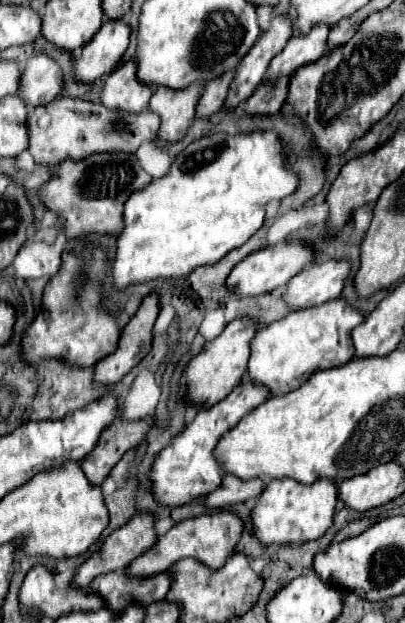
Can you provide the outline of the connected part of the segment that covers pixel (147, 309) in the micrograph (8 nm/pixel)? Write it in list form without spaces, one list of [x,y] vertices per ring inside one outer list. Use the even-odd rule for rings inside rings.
[[[149,293],[139,311],[125,325],[117,349],[101,359],[95,369],[95,381],[115,383],[121,381],[125,373],[129,373],[149,351],[153,341],[153,325],[159,317],[159,295]]]

